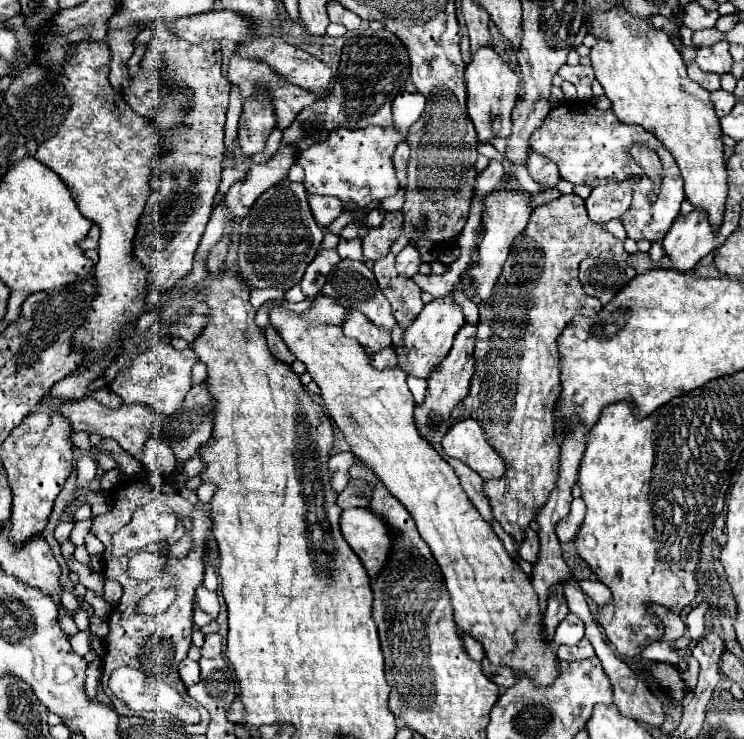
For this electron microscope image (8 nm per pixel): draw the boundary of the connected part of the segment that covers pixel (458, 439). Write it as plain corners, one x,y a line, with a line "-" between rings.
473,420
455,422
441,442
447,456
459,458
469,468
473,468
483,480
493,480
503,476
505,466
499,454
489,446
481,426

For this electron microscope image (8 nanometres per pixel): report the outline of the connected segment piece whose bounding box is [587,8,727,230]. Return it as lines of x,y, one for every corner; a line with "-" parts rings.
623,8
609,10
607,14
599,16
597,12
587,22
589,34
597,38
597,46
591,48
591,62
595,70
595,78
601,82
605,96
611,100
611,110
615,112
617,120
623,124
639,124
647,132
655,134
657,140
671,152
675,158
683,182
685,182
685,198
707,212
709,224
713,230
719,230
725,212
725,198
727,198
727,172
723,160
723,142
721,142
721,126
719,118
713,112
709,92
703,90
697,82
687,76
687,66
681,54
675,50
671,38
665,32
657,32
649,28
647,20
633,20
631,14
625,14

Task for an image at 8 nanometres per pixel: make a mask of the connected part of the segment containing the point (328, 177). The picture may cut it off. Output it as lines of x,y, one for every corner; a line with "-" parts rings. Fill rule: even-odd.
399,92
393,102
393,122
397,128
367,126
359,130
335,128
329,132
327,140
307,148
299,154
297,164
305,170
305,188
309,194
337,196
343,206
357,204
357,208
367,208
371,202
381,202
399,190
393,168
393,152
399,142
409,134
409,126
421,116
425,108
425,98
421,94

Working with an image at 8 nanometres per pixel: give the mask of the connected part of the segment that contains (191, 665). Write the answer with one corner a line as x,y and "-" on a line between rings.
185,658
181,664
179,664
179,674
181,674
181,680
185,686
193,686
199,682
199,664

